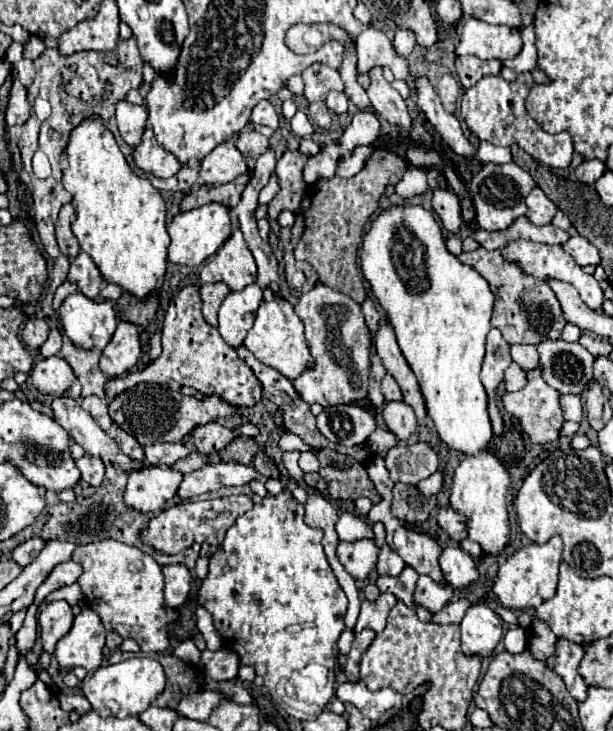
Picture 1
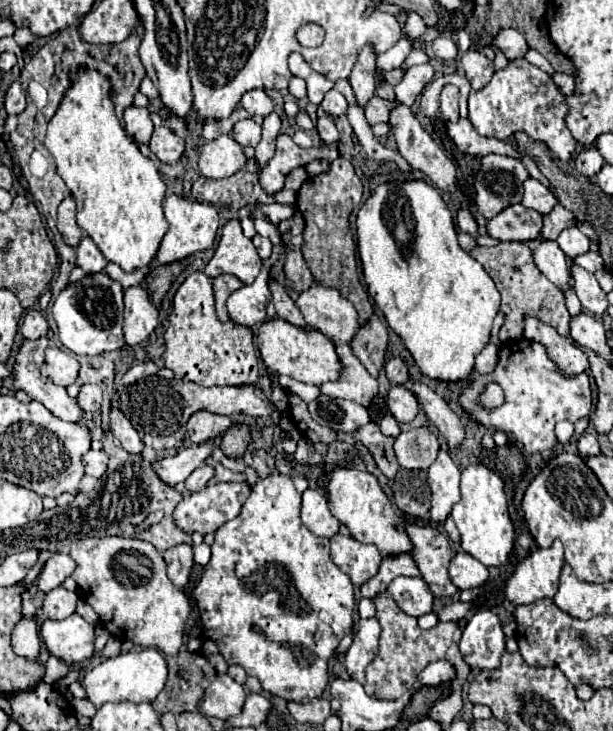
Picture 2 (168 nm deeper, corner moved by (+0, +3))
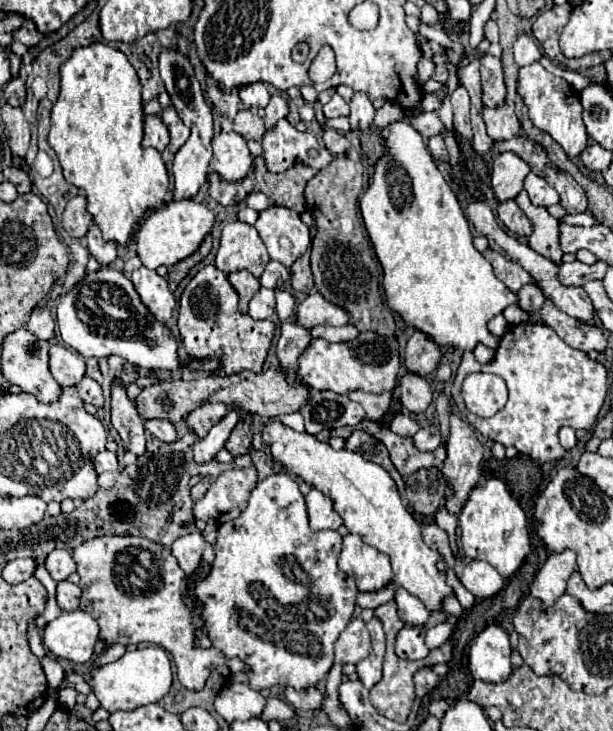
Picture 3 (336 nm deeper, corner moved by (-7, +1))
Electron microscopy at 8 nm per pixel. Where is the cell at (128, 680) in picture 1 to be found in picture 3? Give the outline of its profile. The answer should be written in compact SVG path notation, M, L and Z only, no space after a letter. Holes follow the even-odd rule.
M149 646L149 648L139 648L135 652L125 652L125 656L121 656L117 662L97 668L91 678L91 688L107 712L117 712L117 710L129 712L159 702L169 692L171 680L173 672L169 654L161 646Z

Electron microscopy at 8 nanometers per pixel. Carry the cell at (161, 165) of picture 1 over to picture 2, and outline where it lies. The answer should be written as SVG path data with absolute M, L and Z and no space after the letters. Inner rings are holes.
M154 112L152 114L152 122L154 122L154 134L150 140L150 150L166 164L174 164L180 160L182 152L184 152L184 138L176 136L168 126L166 120Z

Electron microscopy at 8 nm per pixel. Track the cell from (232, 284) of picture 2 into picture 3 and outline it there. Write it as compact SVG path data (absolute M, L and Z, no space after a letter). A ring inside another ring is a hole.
M239 270L235 274L229 274L229 282L235 288L235 292L239 294L239 312L247 314L247 304L253 298L253 294L259 290L259 280L247 272L247 270Z

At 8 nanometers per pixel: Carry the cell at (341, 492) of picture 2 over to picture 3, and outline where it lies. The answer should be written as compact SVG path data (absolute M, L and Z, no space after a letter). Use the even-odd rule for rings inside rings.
M269 420L269 424L265 424L263 438L271 446L271 454L277 462L281 462L287 470L291 470L293 474L303 478L309 486L317 488L319 492L323 492L325 496L329 496L333 500L333 510L343 518L343 522L345 522L345 526L351 534L361 536L361 540L365 544L377 548L379 552L385 552L391 558L391 568L393 568L393 574L395 574L395 582L401 588L415 594L429 610L441 610L443 596L453 594L453 590L447 586L445 574L441 574L435 566L437 560L439 560L439 554L435 550L431 550L421 540L421 528L419 528L417 520L403 506L393 478L379 464L367 462L367 460L361 458L361 454L349 452L345 448L343 450L333 450L329 444L315 440L315 436L311 436L307 432L295 432L291 428L283 426L279 420Z

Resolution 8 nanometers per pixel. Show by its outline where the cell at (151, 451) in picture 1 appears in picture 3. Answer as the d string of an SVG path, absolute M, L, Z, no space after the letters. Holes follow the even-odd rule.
M147 420L145 430L161 442L172 443L177 440L175 426L171 422L167 422L167 420Z

